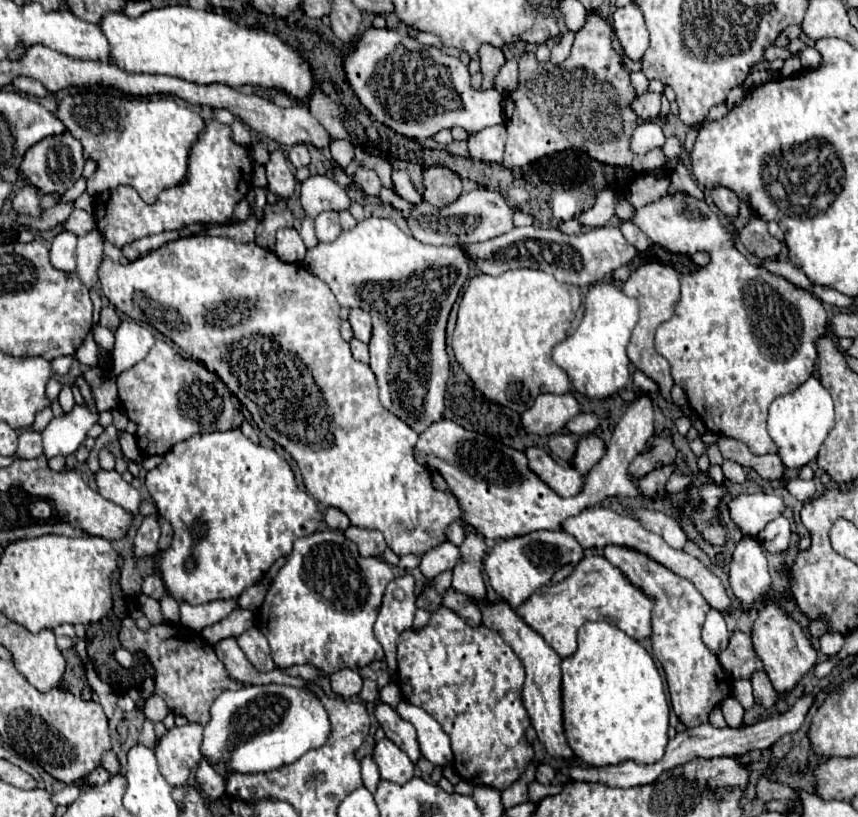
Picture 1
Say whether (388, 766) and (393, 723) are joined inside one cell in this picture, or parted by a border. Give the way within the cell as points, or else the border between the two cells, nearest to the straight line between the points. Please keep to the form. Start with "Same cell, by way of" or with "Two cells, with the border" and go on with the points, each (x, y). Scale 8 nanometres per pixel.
Two cells, with the border (386, 737), (393, 744), (401, 748), (416, 763)

